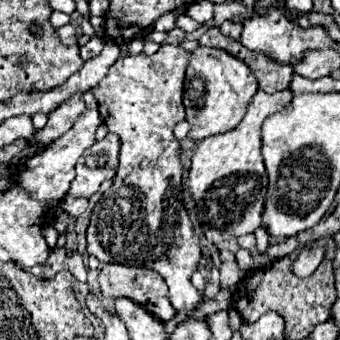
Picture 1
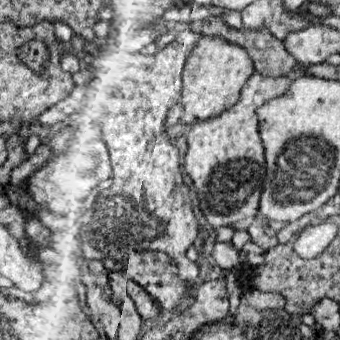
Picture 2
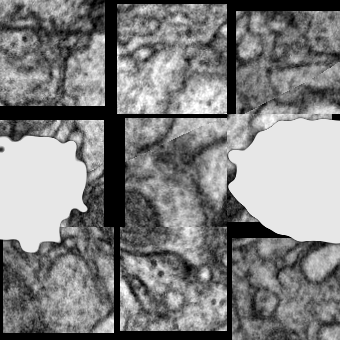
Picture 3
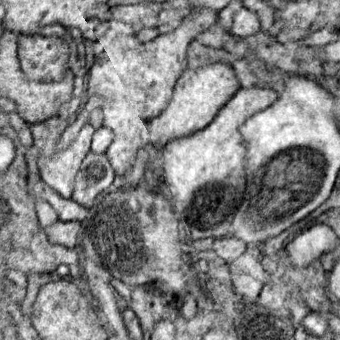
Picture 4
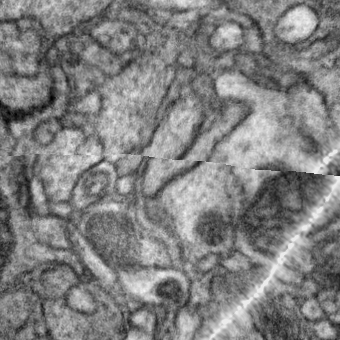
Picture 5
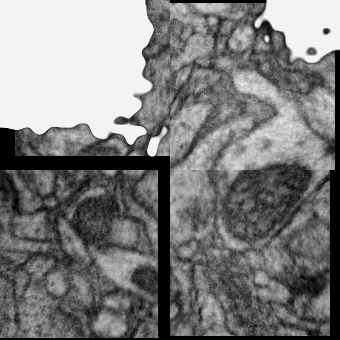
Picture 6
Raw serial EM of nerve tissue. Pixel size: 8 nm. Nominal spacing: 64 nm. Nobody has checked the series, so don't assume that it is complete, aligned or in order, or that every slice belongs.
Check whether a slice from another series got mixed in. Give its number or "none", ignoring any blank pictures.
none

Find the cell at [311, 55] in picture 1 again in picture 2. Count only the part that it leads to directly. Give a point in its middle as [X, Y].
[311, 46]

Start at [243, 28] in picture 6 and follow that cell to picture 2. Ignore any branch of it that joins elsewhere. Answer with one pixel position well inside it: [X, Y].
[269, 12]

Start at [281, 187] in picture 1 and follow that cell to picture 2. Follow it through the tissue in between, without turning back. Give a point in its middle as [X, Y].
[311, 119]

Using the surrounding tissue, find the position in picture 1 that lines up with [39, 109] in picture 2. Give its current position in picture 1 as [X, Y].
[43, 93]

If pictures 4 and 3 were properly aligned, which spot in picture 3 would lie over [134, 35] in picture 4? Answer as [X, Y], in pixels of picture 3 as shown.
[128, 56]

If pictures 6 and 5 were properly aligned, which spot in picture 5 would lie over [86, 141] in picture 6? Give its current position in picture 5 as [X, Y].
[82, 165]

